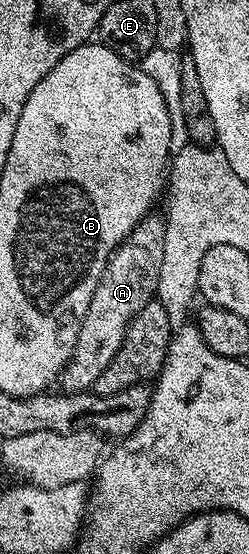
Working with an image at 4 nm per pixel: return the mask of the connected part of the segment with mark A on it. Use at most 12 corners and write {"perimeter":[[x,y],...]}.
{"perimeter":[[146,215],[106,259],[60,377],[89,392],[155,299],[166,222]]}

